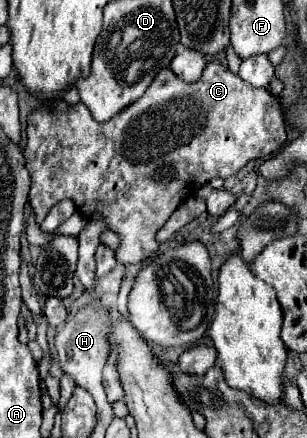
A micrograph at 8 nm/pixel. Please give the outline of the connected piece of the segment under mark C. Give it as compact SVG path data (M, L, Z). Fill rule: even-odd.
M214 60L206 64L196 84L184 84L170 68L164 68L140 100L108 122L96 122L82 102L70 106L64 100L60 100L54 110L44 106L30 114L28 144L24 148L26 168L32 176L28 202L40 224L54 204L70 198L86 220L104 220L108 230L118 234L120 244L114 254L120 264L140 264L158 250L160 242L156 240L156 232L182 200L190 198L214 176L228 178L238 174L252 160L270 158L282 148L284 140L286 128L278 98L266 88L250 86Z

